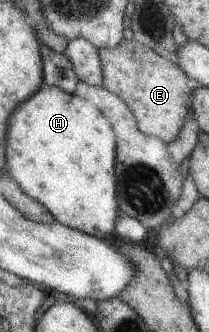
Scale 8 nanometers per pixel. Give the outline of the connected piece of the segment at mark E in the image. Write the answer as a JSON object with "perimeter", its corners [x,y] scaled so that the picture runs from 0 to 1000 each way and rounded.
{"perimeter":[[[584,114],[545,145],[464,148],[464,160],[488,214],[483,259],[603,310],[656,389],[679,404],[761,416],[780,431],[847,413],[890,340],[919,340],[914,274],[890,256],[900,232],[871,208],[636,114],[603,123]]]}

